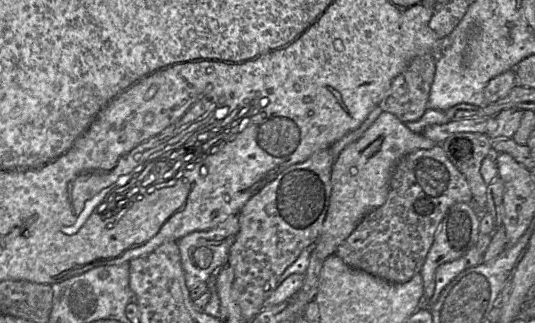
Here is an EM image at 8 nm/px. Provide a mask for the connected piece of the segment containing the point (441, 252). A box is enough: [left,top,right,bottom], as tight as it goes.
[420,203,480,302]

